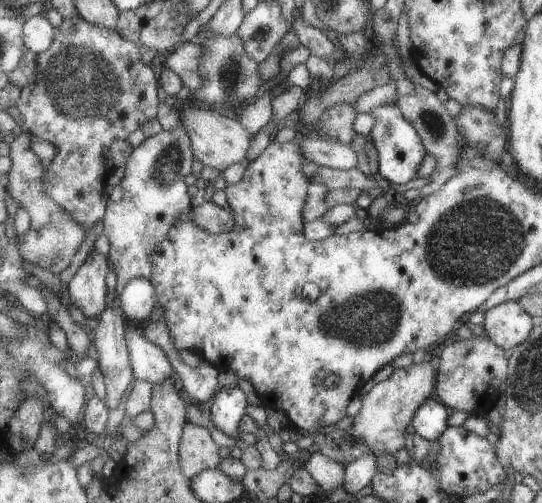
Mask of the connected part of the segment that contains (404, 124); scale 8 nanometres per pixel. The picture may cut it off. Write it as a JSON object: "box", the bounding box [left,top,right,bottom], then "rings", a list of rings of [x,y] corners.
{"box":[369,103,427,184],"rings":[[[396,103],[379,104],[369,112],[370,116],[375,118],[374,125],[369,132],[373,138],[378,154],[379,173],[392,184],[404,184],[412,180],[418,172],[418,166],[424,158],[427,150],[424,150],[423,140],[412,126],[411,122],[404,118],[400,107]]]}

